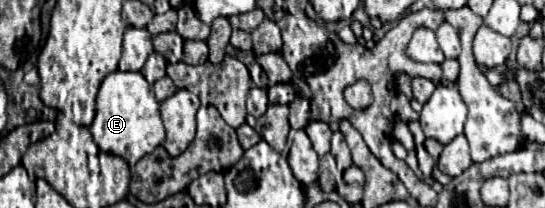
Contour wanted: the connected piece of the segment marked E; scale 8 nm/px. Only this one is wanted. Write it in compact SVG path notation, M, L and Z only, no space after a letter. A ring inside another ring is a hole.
M141 72L109 74L97 94L97 112L91 124L91 134L101 152L115 154L135 166L145 154L153 152L165 140L165 128L159 116L159 102Z

